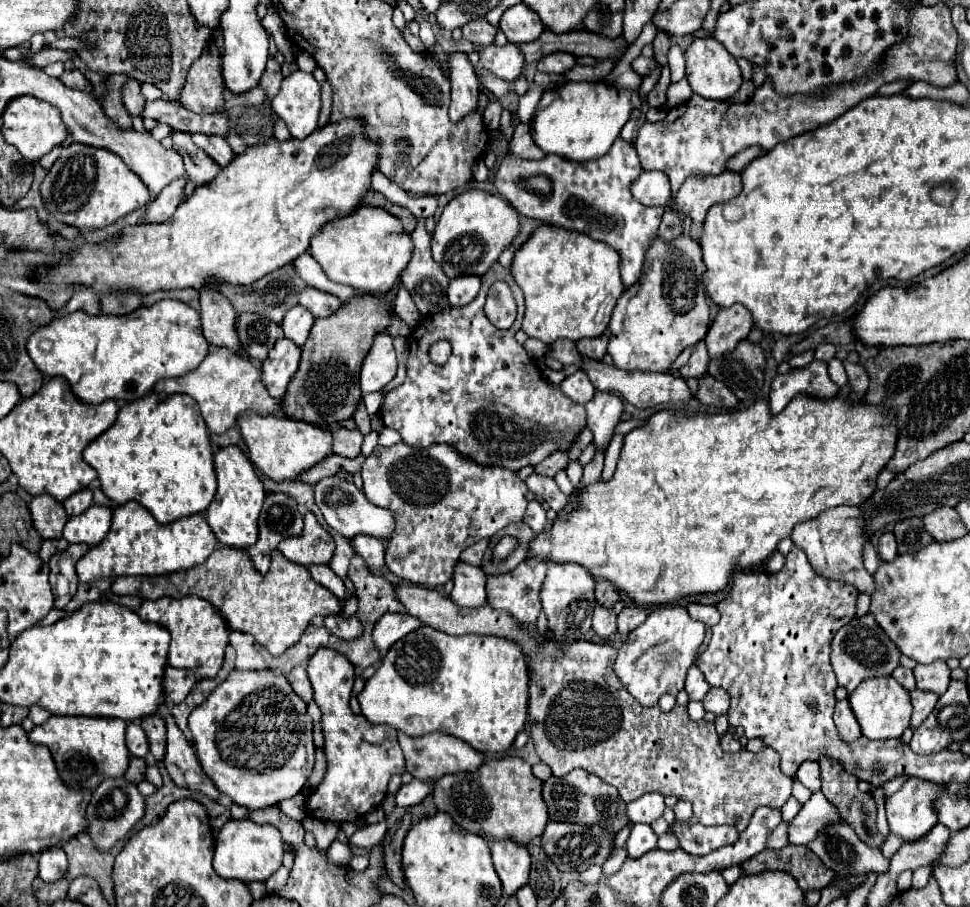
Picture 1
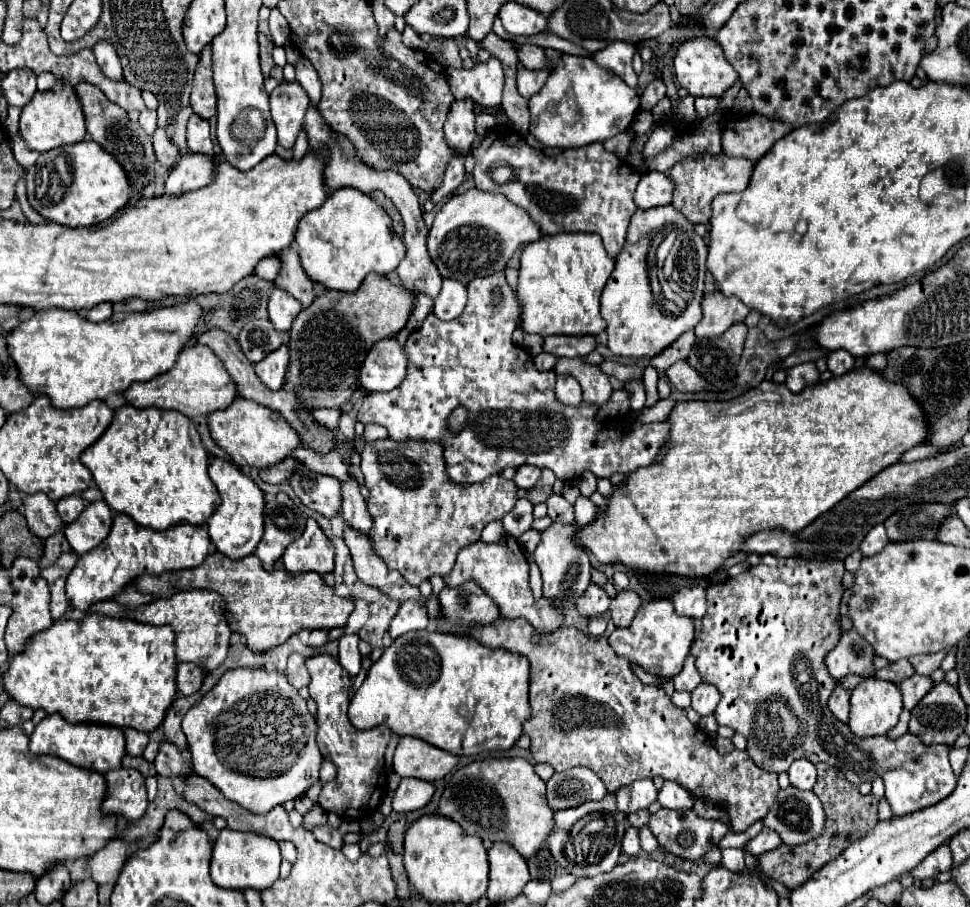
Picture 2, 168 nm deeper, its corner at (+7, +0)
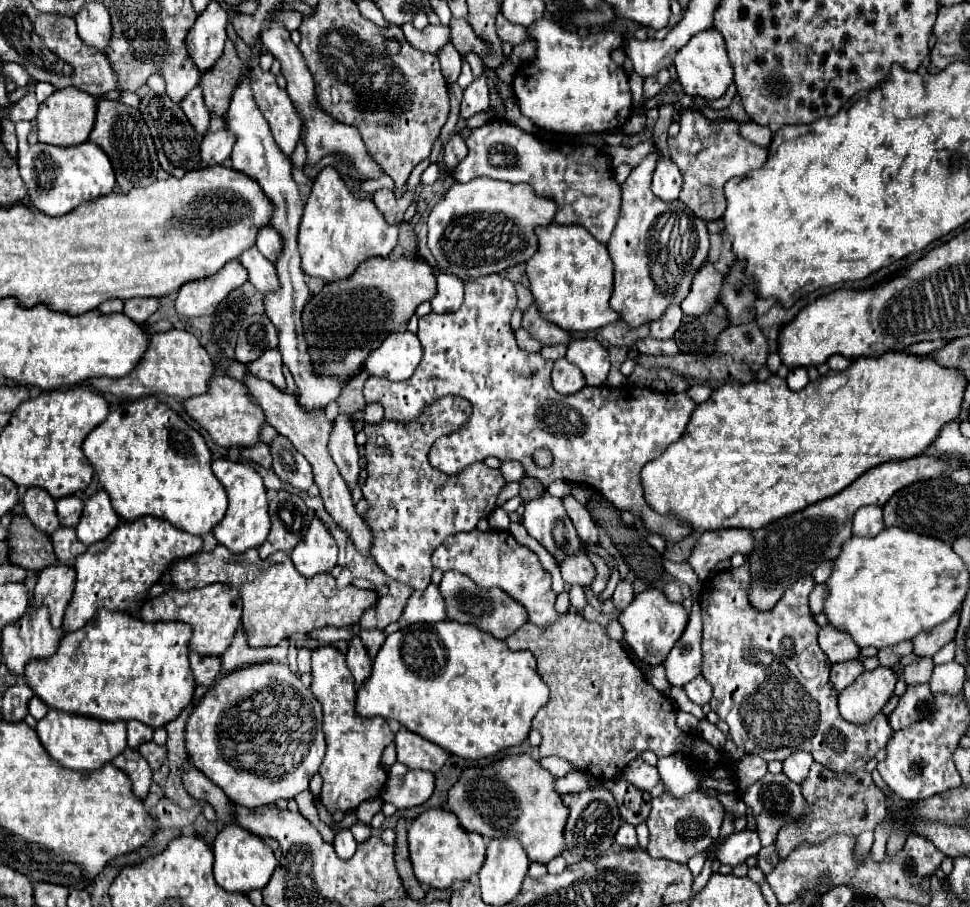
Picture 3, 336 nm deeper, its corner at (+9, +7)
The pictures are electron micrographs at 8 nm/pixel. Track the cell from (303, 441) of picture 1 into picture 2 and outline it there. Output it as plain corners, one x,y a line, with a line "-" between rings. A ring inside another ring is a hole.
240,395
234,399
234,403
228,409
208,415
208,429
212,439
218,443
218,447
222,447
238,467
244,465
256,469
270,467
280,459
288,457
288,453
300,445
296,431
284,421
280,413
264,405
258,405
252,399
244,399

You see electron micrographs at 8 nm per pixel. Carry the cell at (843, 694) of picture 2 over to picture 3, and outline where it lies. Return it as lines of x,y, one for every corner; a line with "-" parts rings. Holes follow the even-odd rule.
860,660
858,662
846,662
846,664
838,664
832,666
830,670
830,684
836,692
842,692
844,688
848,688
860,674
864,672

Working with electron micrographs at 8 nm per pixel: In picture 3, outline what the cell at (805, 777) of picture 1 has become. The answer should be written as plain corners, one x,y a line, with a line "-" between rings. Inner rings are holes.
798,750
794,754
790,754
790,758
784,760
784,774
792,780
792,782
802,782
806,776
808,776
808,770
812,766
812,756

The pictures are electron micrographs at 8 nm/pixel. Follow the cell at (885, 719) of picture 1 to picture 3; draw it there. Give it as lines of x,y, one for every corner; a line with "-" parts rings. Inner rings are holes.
876,668
862,672
842,694
838,694
838,706
844,720
852,724
868,724
888,704
894,694
898,674
890,668

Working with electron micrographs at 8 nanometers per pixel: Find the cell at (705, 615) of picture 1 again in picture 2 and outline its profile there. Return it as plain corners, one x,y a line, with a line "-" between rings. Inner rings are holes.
684,587
672,597
674,609
678,615
690,619
702,619
706,613
706,593
702,587

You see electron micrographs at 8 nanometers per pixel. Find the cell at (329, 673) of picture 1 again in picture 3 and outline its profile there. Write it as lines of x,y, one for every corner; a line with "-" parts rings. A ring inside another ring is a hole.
318,646
312,650
312,694
322,704
326,734
326,756
320,766
322,776
322,802
328,812
356,810
364,800
378,798
388,774
380,766
382,750
394,742
394,734
384,718
362,718
354,710
356,686
344,662
344,654
334,646

